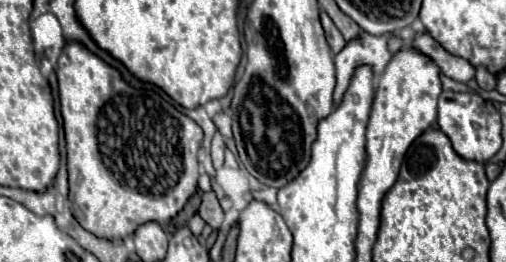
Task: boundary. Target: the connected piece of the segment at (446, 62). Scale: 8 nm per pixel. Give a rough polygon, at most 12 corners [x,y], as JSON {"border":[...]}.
{"border":[[423,33],[411,47],[423,51],[443,75],[467,83],[475,69]]}

